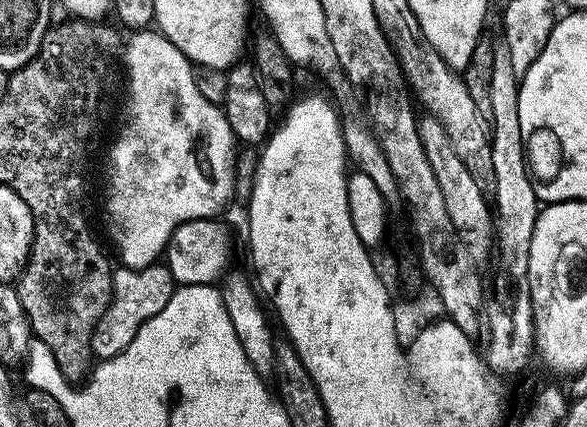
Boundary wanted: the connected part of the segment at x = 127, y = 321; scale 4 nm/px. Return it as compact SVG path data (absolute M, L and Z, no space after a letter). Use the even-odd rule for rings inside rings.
M164 263L152 264L150 268L118 267L113 273L113 298L110 311L97 324L92 334L92 352L96 359L110 360L131 344L143 322L149 321L167 306L175 287L173 275Z

